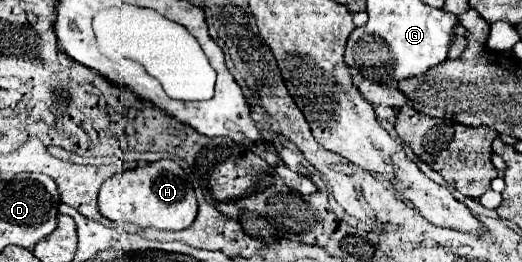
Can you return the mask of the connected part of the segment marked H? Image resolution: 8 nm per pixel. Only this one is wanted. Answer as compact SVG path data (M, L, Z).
M158 160L108 178L98 192L98 210L104 218L114 222L132 222L136 226L156 230L184 230L194 222L198 202L180 164L174 160Z

